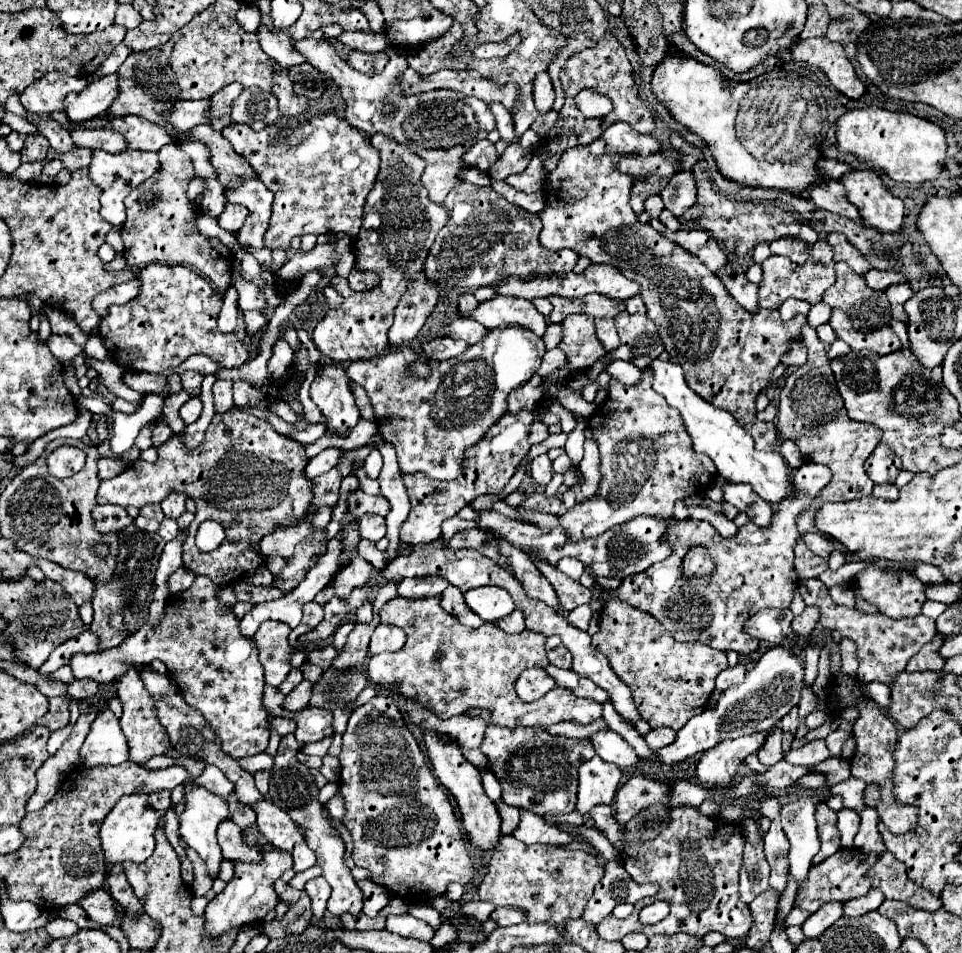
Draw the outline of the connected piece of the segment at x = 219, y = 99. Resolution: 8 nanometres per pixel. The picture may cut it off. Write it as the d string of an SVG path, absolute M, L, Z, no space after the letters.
M230 83L226 85L222 91L218 91L216 95L212 95L212 115L210 115L210 125L218 131L222 131L224 127L228 127L232 123L230 119L230 107L232 101L242 93L242 85L240 83Z

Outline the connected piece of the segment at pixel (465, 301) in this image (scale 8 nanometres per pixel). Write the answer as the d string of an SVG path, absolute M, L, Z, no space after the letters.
M470 291L460 293L458 301L460 301L460 311L464 317L470 317L470 311L474 311L474 305L478 305L478 301L474 299L474 295Z

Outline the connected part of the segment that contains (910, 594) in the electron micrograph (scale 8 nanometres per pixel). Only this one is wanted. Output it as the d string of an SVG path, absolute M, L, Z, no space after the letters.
M870 565L868 569L864 569L862 573L856 575L854 585L858 589L858 595L862 595L872 605L876 605L880 609L880 613L890 617L890 619L916 617L916 615L920 615L920 609L926 601L926 595L924 595L926 585L918 577L914 577L906 571L900 571L900 575L892 575L892 573L886 573L882 569L878 569L876 565Z

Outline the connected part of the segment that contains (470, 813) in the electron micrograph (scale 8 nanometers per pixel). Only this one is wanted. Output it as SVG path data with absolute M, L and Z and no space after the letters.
M428 731L424 735L424 741L426 741L426 753L430 757L430 763L432 763L436 777L456 799L456 805L458 805L460 815L462 815L462 825L466 829L470 845L480 849L480 851L492 851L498 845L498 839L500 839L500 815L498 815L496 805L484 793L480 771L460 755L462 751L454 741L442 743L438 739L438 735L432 733L432 731Z

